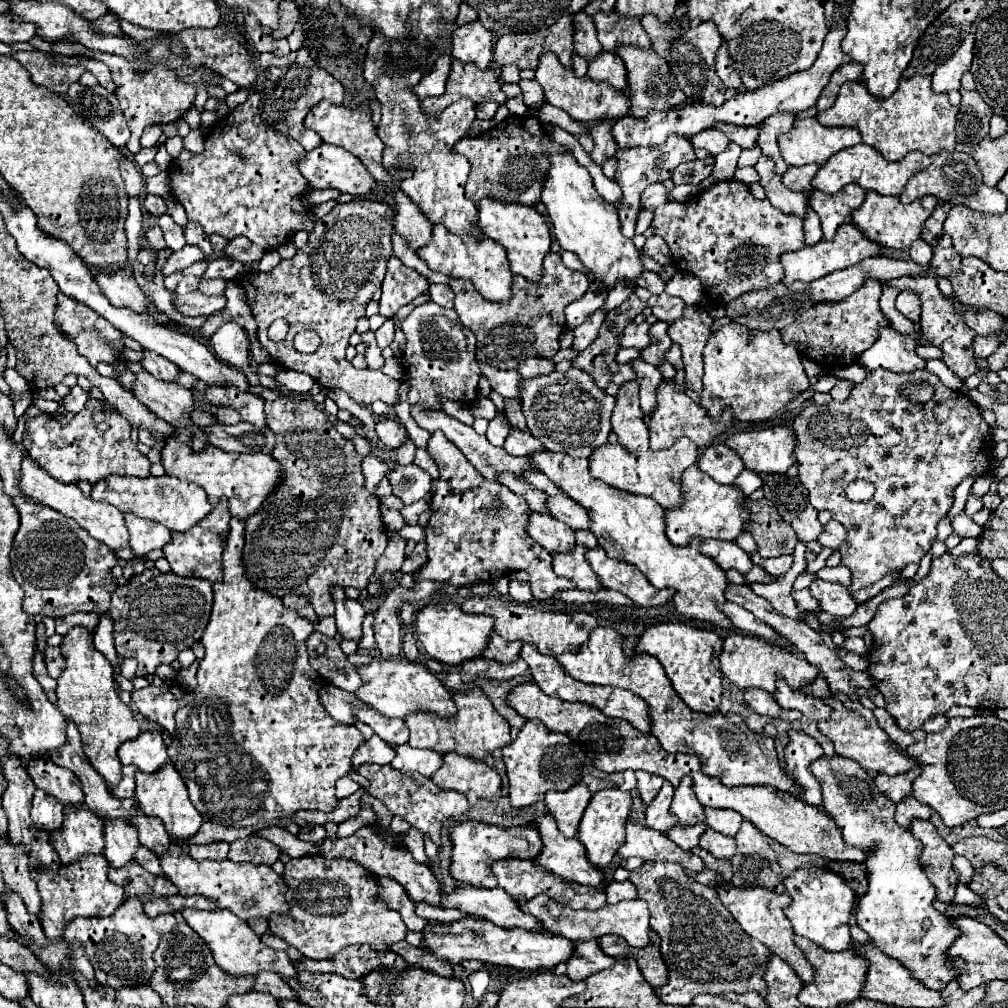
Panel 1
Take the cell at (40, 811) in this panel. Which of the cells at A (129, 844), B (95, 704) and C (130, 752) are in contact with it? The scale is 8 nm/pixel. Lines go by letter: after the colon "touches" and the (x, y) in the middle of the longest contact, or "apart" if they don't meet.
A: apart
B: apart
C: apart

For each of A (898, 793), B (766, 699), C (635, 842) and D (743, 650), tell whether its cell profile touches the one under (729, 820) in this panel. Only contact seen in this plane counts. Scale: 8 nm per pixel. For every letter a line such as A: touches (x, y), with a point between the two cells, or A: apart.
A: apart
B: apart
C: apart
D: apart

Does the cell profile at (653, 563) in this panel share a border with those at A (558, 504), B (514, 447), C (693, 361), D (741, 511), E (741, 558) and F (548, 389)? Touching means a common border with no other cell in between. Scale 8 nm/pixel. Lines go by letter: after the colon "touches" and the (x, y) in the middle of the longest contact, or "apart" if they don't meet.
A: touches (582, 508)
B: touches (536, 451)
C: apart
D: touches (671, 541)
E: touches (710, 557)
F: touches (567, 454)

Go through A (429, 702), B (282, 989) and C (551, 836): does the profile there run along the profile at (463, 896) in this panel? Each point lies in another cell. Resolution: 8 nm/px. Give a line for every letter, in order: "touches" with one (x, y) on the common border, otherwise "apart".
A: apart
B: apart
C: apart

